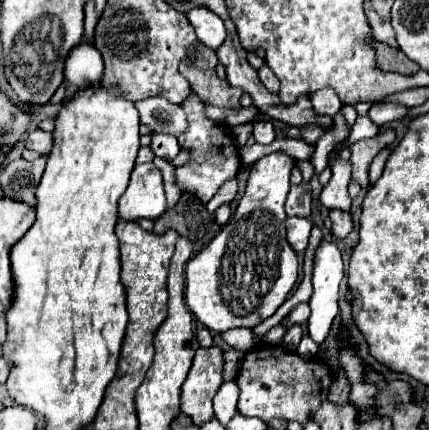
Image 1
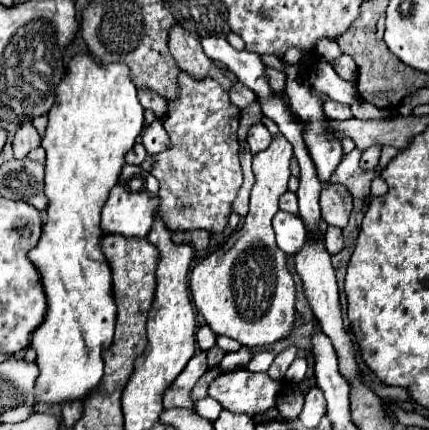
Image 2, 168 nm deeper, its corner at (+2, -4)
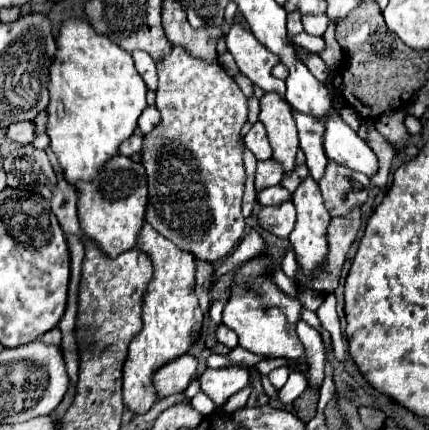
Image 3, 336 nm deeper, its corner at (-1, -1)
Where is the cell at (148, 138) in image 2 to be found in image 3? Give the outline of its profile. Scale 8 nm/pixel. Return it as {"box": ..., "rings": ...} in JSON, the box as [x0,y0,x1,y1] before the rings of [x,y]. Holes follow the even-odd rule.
{"box":[139,106,161,134],"rings":[[[147,106],[139,116],[139,128],[143,134],[149,134],[155,126],[159,126],[159,122],[161,122],[161,114],[155,106]]]}

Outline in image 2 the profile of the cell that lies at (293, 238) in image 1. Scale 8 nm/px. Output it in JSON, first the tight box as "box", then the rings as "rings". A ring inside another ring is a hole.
{"box":[274,211,306,255],"rings":[[[278,211],[274,215],[274,231],[276,243],[286,255],[294,255],[306,241],[306,227],[298,215]]]}

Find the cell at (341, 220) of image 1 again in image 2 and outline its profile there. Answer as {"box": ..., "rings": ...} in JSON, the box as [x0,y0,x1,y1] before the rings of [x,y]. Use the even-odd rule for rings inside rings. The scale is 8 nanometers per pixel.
{"box":[320,183,352,227],"rings":[[[326,183],[320,193],[322,219],[334,227],[346,227],[352,213],[352,195],[340,183]]]}

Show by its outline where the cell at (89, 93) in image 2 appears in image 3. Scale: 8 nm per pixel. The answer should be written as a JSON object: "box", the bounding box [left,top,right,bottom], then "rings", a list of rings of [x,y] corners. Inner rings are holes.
{"box":[47,20,147,188],"rings":[[[87,20],[63,22],[57,38],[55,62],[51,64],[51,102],[47,106],[47,134],[51,138],[51,150],[57,156],[57,162],[69,186],[75,188],[77,182],[93,182],[103,166],[115,154],[119,154],[121,142],[133,134],[133,130],[137,128],[137,118],[147,108],[145,94],[145,82],[143,78],[139,78],[131,54],[109,42],[107,36],[97,36]]]}

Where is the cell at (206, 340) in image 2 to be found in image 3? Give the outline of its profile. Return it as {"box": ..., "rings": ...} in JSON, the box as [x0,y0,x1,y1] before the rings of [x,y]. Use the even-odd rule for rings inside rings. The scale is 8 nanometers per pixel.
{"box":[209,294,225,326],"rings":[[[223,294],[221,298],[217,298],[217,300],[211,304],[211,308],[209,308],[209,318],[211,318],[211,322],[213,322],[215,326],[221,326],[221,310],[223,310],[223,298],[225,298],[225,294]]]}

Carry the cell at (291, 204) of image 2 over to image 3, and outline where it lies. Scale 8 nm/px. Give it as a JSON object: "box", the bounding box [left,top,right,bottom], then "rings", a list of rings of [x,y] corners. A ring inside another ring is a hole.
{"box":[259,184,291,206],"rings":[[[281,184],[271,186],[271,188],[265,188],[265,190],[259,192],[261,206],[279,206],[279,204],[285,204],[289,200],[291,200],[291,192],[285,190]]]}

